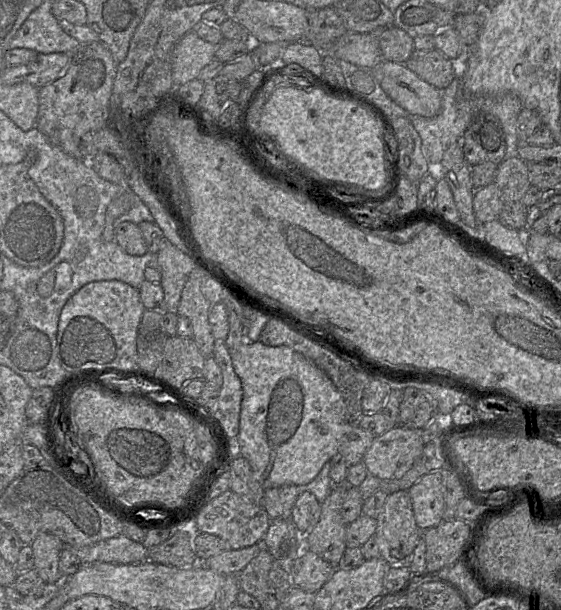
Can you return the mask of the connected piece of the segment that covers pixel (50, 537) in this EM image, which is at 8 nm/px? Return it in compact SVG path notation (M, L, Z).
M40 533L30 546L34 553L34 569L48 585L59 585L64 579L59 569L63 542L54 534Z

